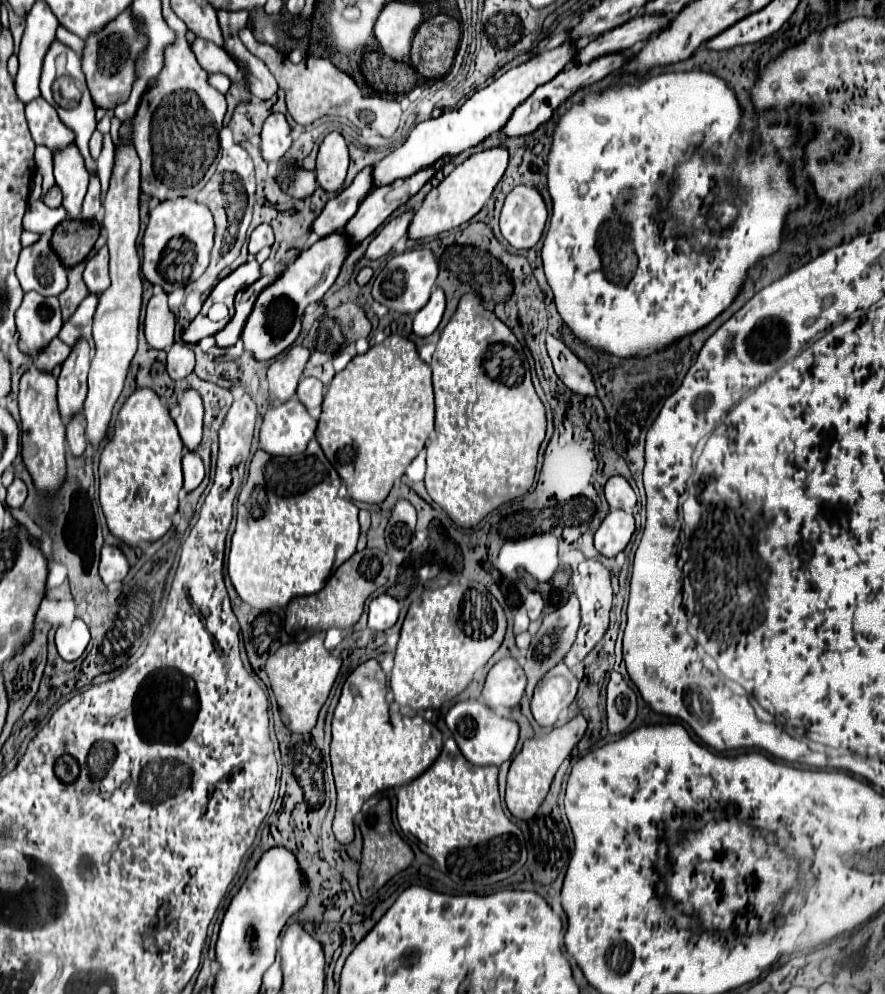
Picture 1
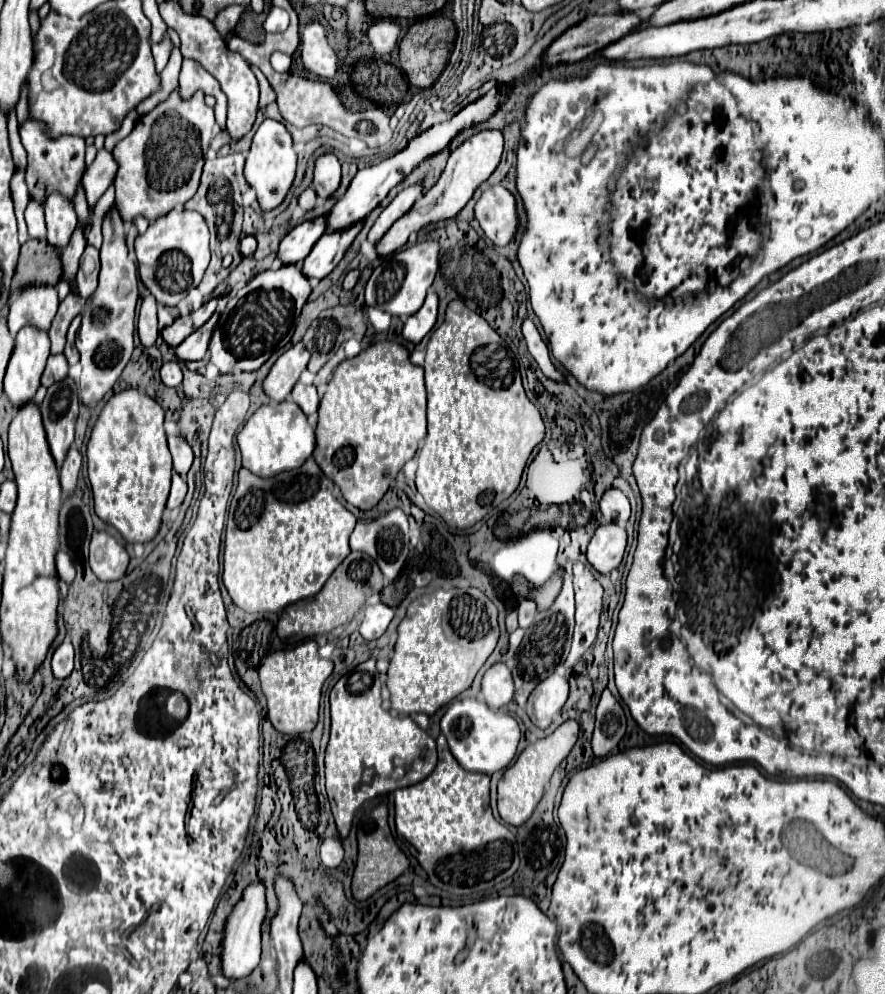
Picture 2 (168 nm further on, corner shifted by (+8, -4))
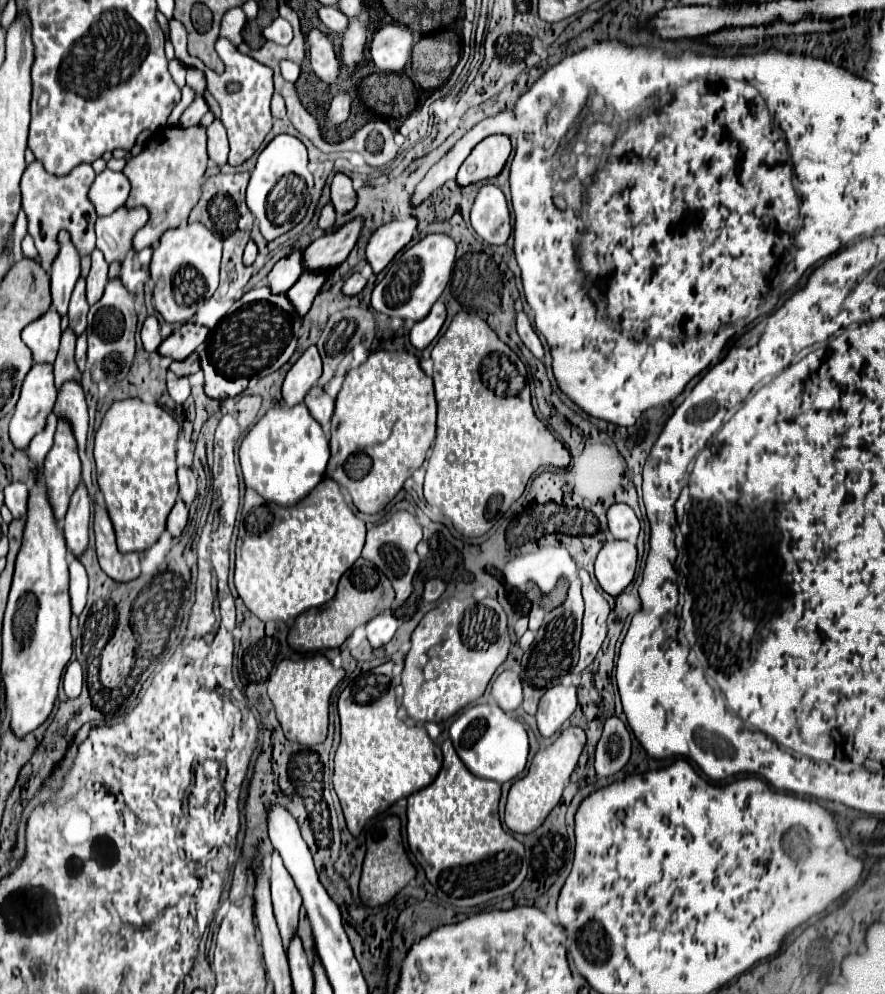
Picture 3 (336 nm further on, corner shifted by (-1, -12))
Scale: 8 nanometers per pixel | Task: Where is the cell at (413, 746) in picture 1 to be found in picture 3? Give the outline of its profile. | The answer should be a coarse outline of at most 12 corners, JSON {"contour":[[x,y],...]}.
{"contour":[[392,663],[340,693],[348,831],[428,787],[442,753],[396,717]]}

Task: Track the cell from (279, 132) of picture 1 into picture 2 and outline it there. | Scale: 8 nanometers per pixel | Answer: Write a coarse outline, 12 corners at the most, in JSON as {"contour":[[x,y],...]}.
{"contour":[[265,119],[245,161],[263,213],[279,207],[295,179],[293,137]]}

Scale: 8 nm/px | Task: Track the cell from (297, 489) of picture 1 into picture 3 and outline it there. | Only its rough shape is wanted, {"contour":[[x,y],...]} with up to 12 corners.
{"contour":[[324,477],[246,489],[234,585],[260,621],[320,607],[366,525]]}

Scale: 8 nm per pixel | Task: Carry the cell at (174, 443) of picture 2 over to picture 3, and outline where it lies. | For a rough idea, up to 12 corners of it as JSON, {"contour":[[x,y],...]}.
{"contour":[[178,467],[180,497],[190,503],[198,475],[190,467]]}

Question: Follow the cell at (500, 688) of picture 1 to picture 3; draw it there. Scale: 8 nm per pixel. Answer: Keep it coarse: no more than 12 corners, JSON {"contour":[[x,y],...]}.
{"contour":[[502,671],[492,699],[506,713],[522,703],[518,673]]}

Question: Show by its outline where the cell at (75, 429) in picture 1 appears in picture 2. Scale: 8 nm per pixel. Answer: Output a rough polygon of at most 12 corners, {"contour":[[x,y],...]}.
{"contour":[[71,447],[61,467],[59,483],[71,497],[81,471],[81,453]]}

